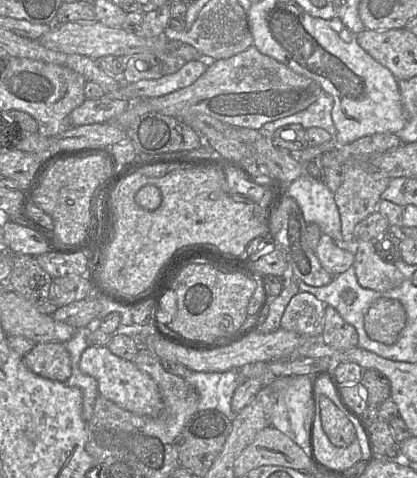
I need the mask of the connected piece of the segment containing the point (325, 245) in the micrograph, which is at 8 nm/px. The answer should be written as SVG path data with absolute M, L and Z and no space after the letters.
M325 234L321 235L315 252L322 267L333 276L344 273L354 264L355 254L340 248Z

